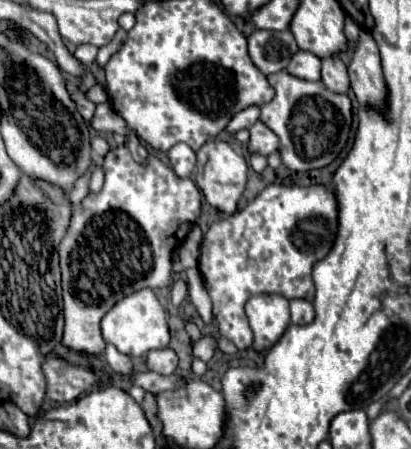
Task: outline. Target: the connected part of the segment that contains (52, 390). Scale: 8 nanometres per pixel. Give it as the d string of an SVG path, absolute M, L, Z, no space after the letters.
M54 354L46 358L42 368L46 374L46 382L48 382L46 398L54 402L76 400L82 392L98 384L98 378L102 376L80 366L68 366L66 362L58 360Z

